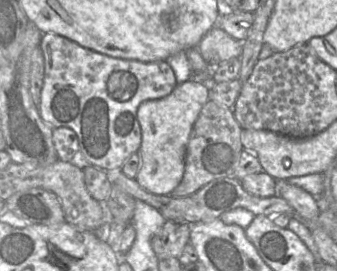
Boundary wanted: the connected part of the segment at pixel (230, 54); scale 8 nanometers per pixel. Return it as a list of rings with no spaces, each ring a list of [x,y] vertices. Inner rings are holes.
[[[218,25],[209,30],[198,45],[204,61],[211,69],[242,54],[242,42],[229,36]]]

